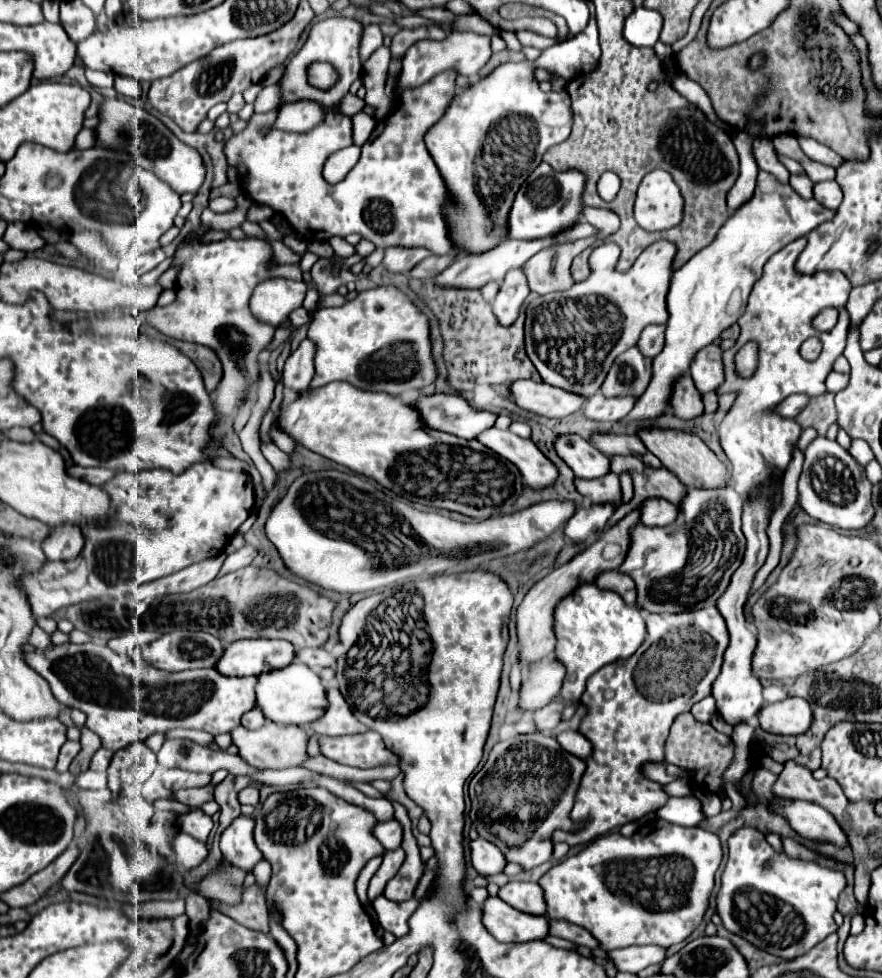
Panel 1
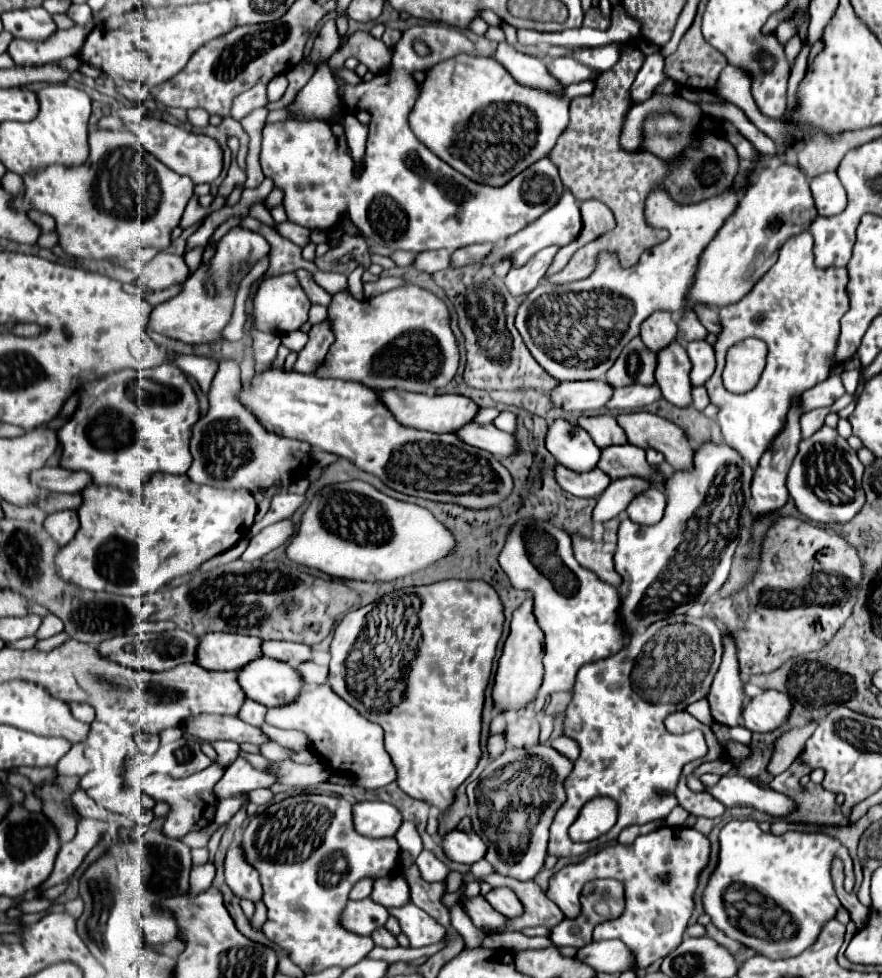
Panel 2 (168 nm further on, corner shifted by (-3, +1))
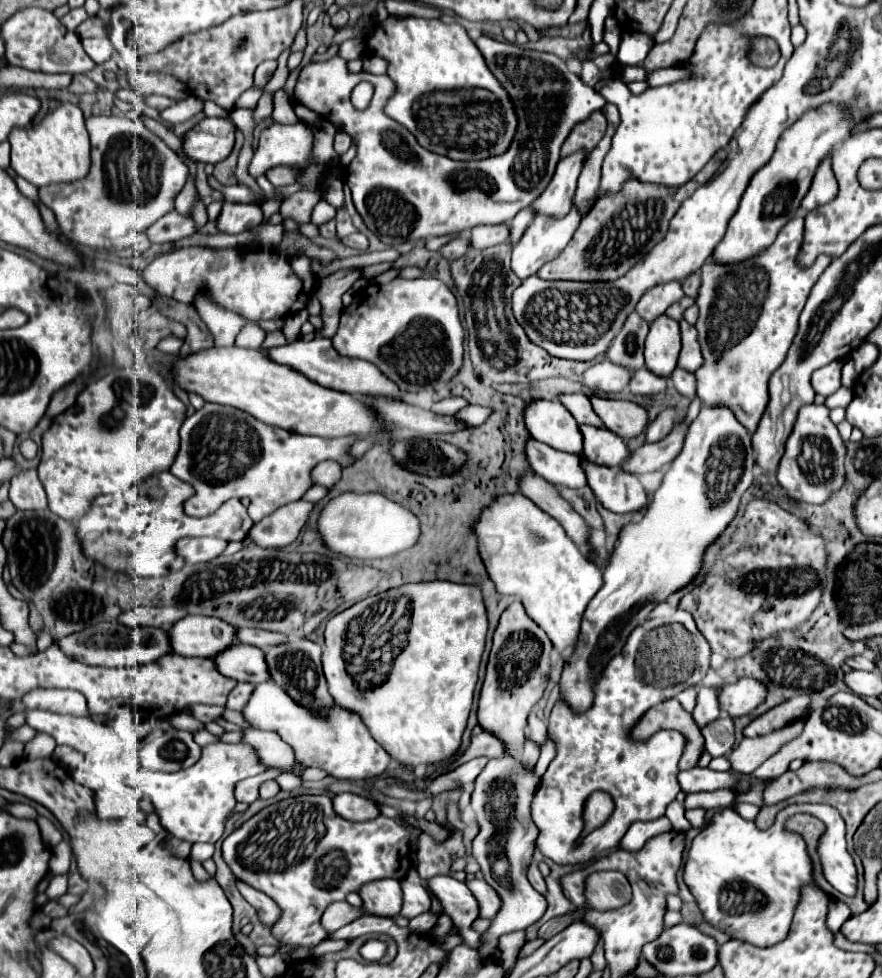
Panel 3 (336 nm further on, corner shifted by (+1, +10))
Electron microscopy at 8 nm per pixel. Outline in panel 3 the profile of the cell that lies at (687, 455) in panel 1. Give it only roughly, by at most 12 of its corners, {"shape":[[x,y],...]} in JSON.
{"shape":[[590,398],[604,426],[636,438],[650,424],[636,402]]}

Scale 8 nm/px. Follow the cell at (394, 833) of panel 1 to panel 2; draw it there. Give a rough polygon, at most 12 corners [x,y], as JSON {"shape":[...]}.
{"shape":[[382,801],[352,805],[364,837],[396,835],[402,815]]}

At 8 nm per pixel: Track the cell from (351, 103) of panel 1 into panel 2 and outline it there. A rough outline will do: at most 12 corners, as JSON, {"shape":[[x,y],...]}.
{"shape":[[366,31],[352,33],[329,60],[334,71],[356,57],[368,71],[384,73],[392,51]]}

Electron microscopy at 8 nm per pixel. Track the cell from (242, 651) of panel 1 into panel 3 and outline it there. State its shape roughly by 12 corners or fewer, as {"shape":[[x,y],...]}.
{"shape":[[186,616],[172,626],[176,654],[214,658],[236,642],[220,618]]}

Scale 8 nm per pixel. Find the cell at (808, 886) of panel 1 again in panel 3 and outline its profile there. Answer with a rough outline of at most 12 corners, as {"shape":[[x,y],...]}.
{"shape":[[724,808],[694,838],[684,882],[712,926],[760,948],[788,936],[804,838]]}

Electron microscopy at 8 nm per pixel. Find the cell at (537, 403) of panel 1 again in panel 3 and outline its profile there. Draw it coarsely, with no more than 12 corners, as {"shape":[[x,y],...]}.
{"shape":[[610,360],[590,366],[580,376],[584,386],[622,392],[632,372]]}

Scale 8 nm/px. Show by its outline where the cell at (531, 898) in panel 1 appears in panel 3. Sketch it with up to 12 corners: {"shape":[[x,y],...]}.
{"shape":[[484,880],[468,888],[480,904],[480,918],[492,920],[500,910],[500,896]]}

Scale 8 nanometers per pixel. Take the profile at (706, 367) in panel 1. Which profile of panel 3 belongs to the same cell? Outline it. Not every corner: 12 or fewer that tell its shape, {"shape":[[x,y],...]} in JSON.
{"shape":[[680,322],[678,366],[696,372],[704,362],[696,328]]}

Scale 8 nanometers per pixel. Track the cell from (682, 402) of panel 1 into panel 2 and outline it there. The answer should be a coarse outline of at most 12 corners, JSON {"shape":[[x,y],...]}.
{"shape":[[672,341],[658,351],[656,383],[676,407],[692,401],[690,359]]}

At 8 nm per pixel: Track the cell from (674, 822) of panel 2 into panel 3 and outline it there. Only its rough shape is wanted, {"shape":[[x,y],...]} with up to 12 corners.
{"shape":[[672,802],[666,810],[674,830],[688,832],[690,822],[684,818],[684,806]]}

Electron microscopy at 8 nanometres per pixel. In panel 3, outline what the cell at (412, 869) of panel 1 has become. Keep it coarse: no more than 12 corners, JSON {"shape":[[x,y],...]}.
{"shape":[[368,882],[358,890],[368,914],[394,918],[402,906],[400,882]]}

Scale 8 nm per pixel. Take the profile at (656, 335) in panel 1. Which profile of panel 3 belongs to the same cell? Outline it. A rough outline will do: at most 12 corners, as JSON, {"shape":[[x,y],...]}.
{"shape":[[680,282],[654,286],[636,312],[650,324],[682,296]]}

